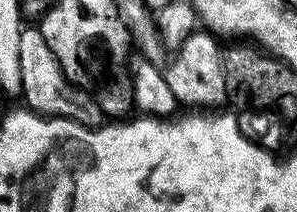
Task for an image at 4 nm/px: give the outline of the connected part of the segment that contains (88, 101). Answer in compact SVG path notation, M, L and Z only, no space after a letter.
M24 26L20 33L20 65L21 83L23 85L21 99L32 111L38 111L48 117L72 119L86 127L97 127L104 122L105 116L97 105L90 91L83 91L70 83L49 45L45 45L45 37L41 37L38 26Z

